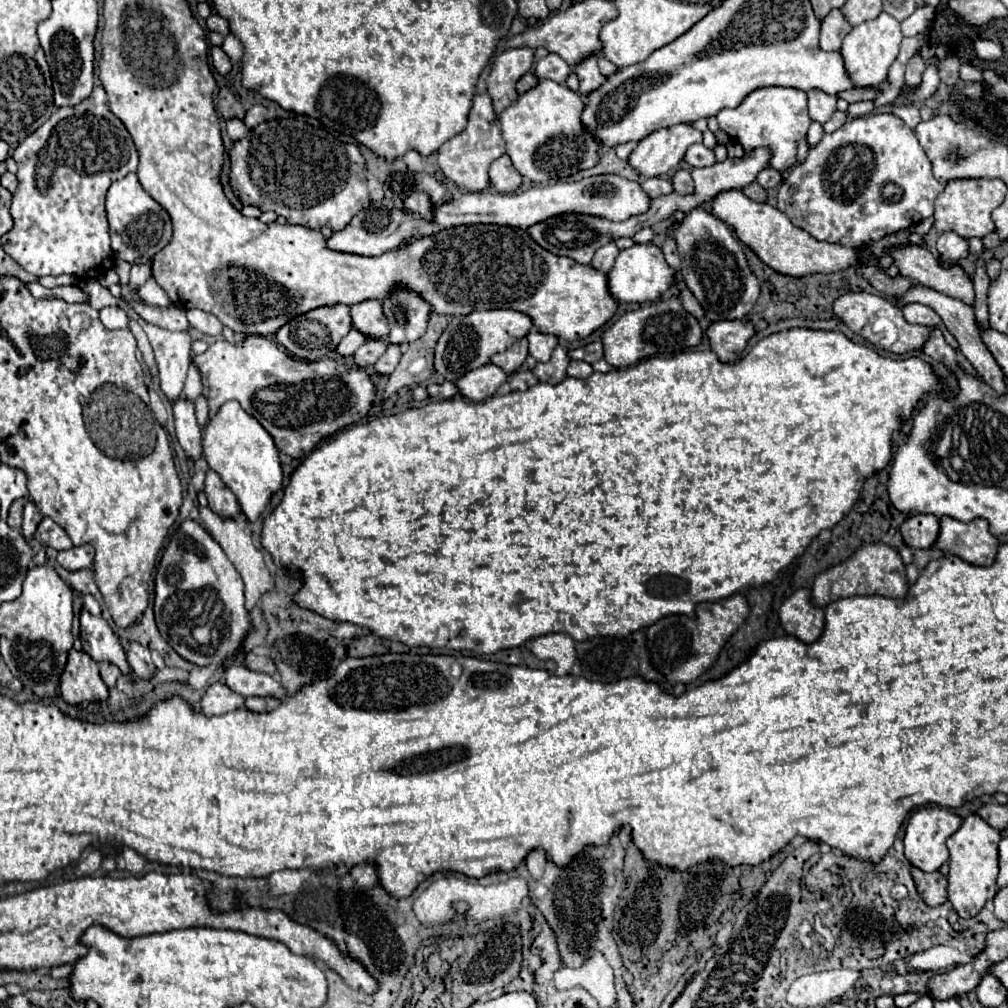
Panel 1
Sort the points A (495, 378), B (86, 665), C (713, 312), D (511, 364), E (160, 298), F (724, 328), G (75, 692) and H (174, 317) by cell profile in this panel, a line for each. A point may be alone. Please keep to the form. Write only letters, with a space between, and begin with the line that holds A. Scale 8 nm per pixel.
A
B G
C
D
E
F
H

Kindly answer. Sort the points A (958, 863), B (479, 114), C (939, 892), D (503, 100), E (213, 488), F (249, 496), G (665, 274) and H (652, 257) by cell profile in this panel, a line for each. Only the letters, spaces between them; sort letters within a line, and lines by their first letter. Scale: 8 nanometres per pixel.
A
B
C
D
E
F
G H

